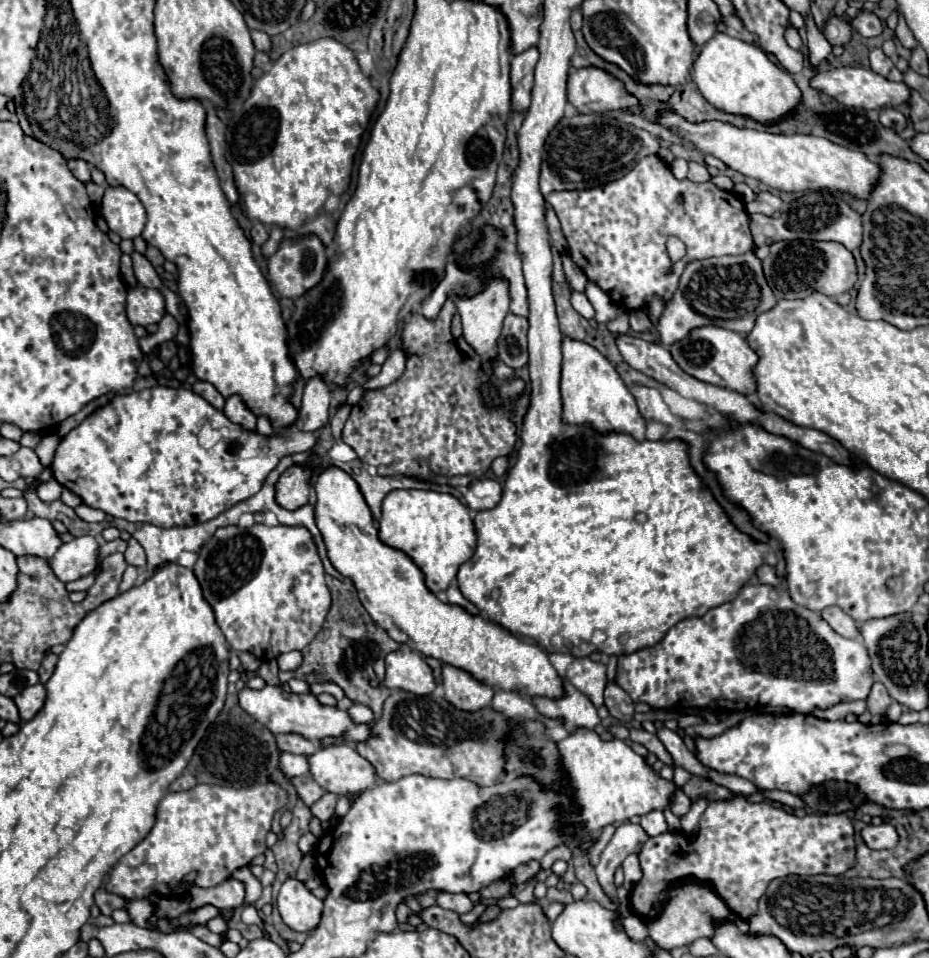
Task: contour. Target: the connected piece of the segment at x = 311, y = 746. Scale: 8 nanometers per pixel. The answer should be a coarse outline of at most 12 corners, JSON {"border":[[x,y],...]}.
{"border":[[277,735],[281,751],[313,755],[319,745],[301,735]]}

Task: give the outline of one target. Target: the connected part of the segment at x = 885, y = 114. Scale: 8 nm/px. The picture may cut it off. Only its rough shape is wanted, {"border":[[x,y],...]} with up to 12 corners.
{"border":[[883,107],[879,121],[893,131],[905,129],[905,115],[895,107]]}

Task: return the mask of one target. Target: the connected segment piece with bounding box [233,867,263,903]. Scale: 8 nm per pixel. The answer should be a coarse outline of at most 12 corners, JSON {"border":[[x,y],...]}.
{"border":[[251,867],[233,873],[245,885],[245,903],[255,903],[262,894]]}

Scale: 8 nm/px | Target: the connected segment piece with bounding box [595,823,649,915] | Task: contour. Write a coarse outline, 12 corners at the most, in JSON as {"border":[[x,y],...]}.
{"border":[[617,825],[595,875],[621,915],[613,873],[649,837],[641,825]]}

